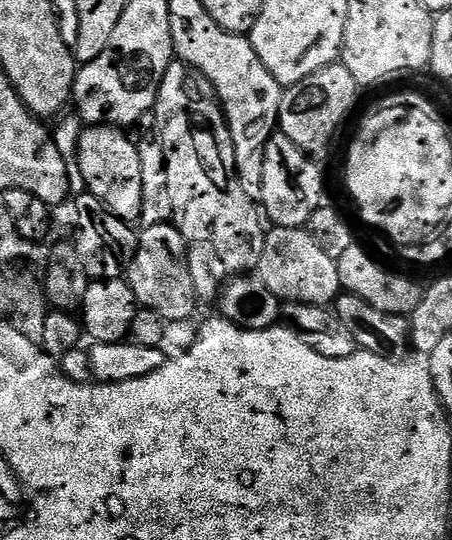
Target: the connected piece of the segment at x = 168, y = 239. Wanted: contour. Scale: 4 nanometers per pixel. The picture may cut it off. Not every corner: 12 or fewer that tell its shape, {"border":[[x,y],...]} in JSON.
{"border":[[173,222],[138,235],[124,278],[145,310],[193,317],[186,242]]}

